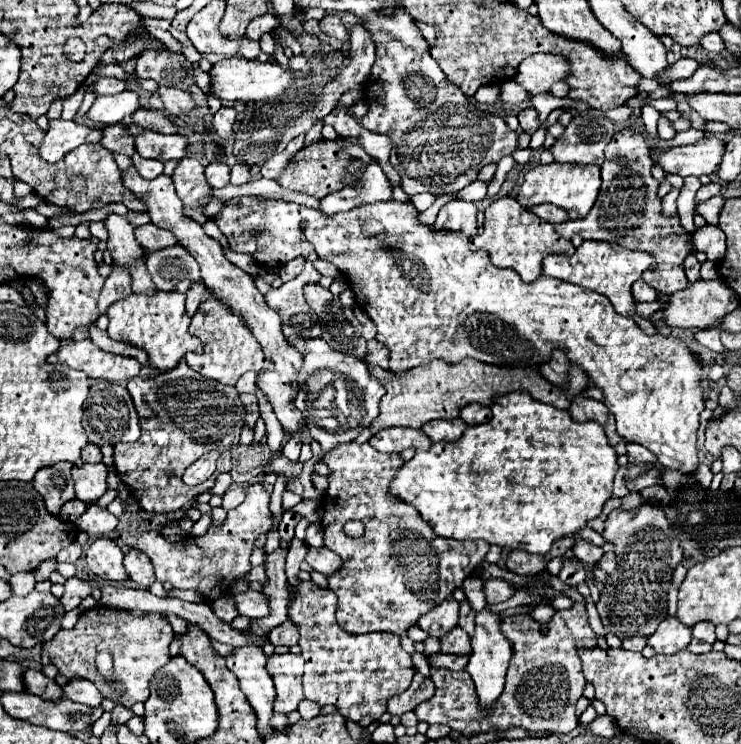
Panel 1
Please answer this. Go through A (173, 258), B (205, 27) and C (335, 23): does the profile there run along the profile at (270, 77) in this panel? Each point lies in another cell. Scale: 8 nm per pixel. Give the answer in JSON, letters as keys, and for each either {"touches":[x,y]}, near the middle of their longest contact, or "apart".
{"A":"apart","B":{"touches":[240,56]},"C":"apart"}

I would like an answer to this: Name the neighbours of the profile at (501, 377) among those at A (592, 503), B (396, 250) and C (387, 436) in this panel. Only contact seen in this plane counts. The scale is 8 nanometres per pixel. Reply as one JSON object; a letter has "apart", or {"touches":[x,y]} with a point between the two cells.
{"A":{"touches":[530,396]},"B":{"touches":[461,360]},"C":{"touches":[397,425]}}

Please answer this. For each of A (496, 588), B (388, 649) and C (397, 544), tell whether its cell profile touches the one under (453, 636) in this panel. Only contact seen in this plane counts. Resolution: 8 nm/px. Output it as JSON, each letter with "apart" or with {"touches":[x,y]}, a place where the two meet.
{"A":"apart","B":"apart","C":"apart"}

